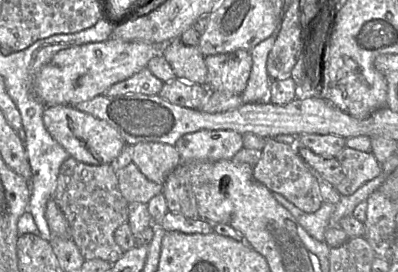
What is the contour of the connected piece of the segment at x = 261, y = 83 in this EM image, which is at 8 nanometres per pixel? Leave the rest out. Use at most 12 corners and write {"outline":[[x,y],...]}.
{"outline":[[279,26],[250,50],[252,69],[244,104],[269,101],[267,58]]}

